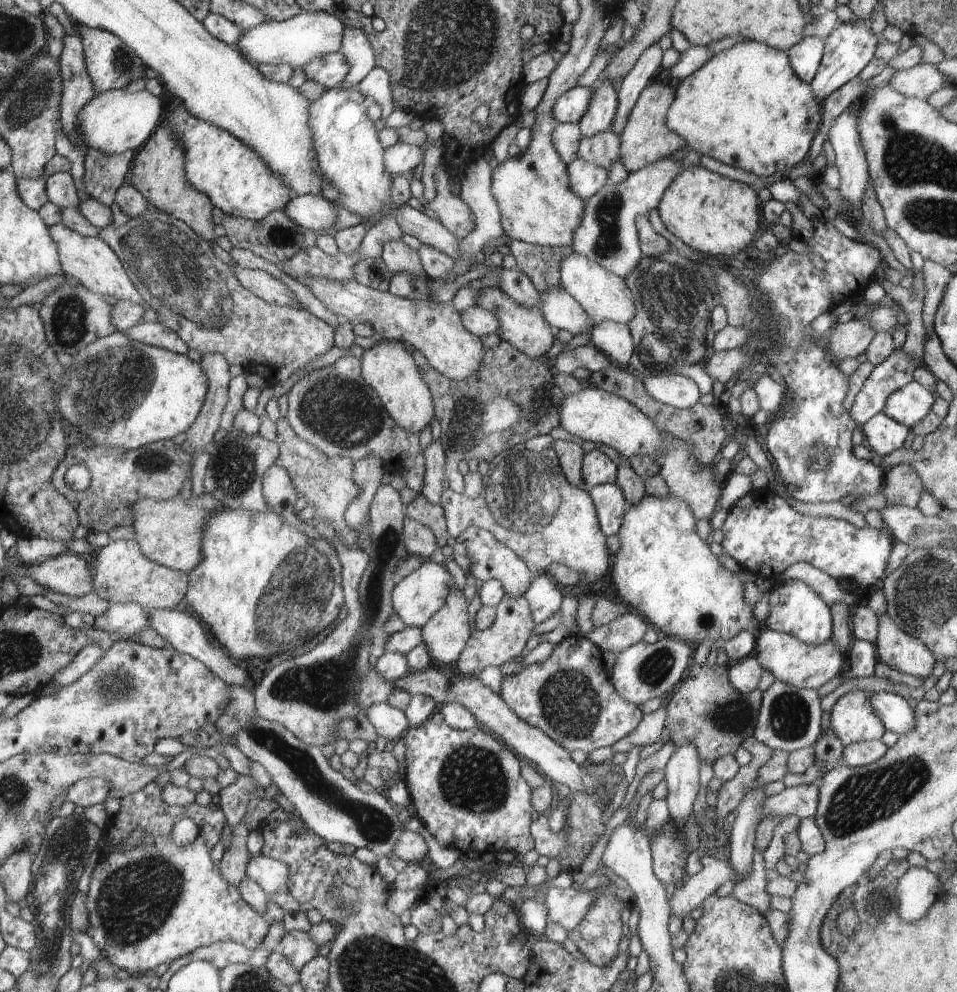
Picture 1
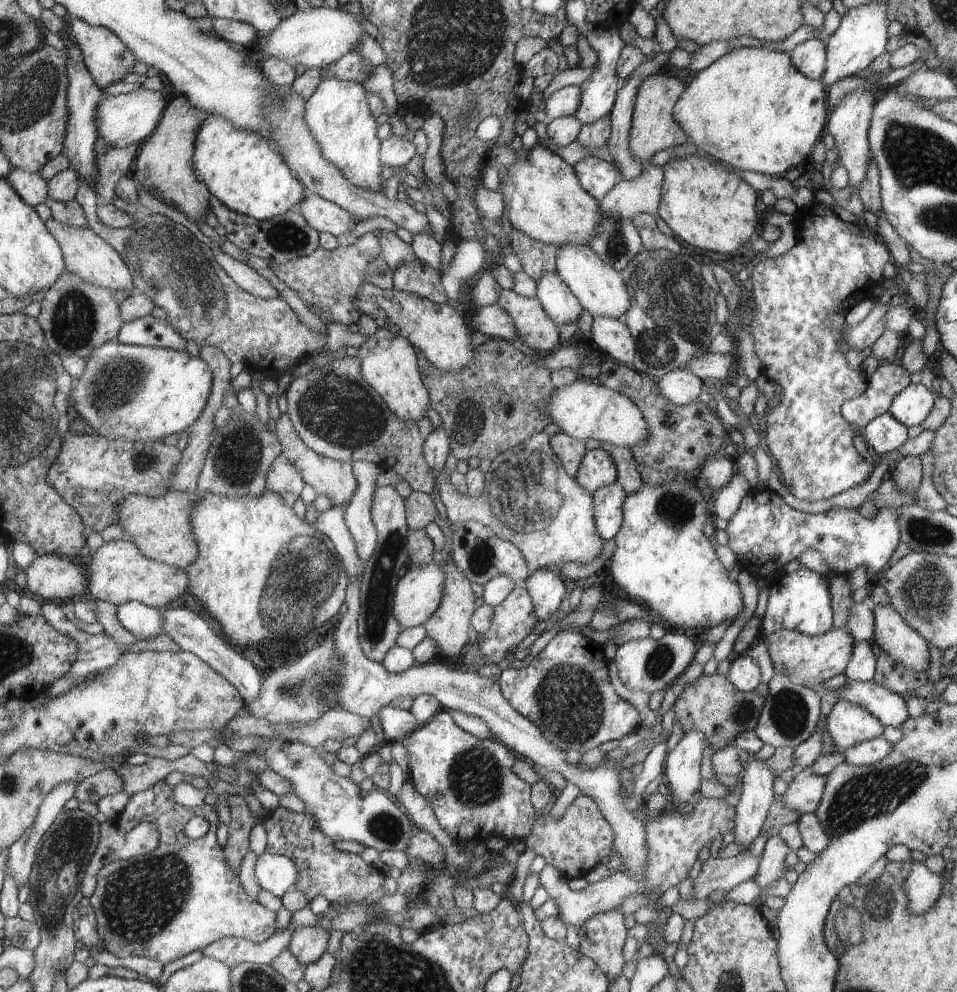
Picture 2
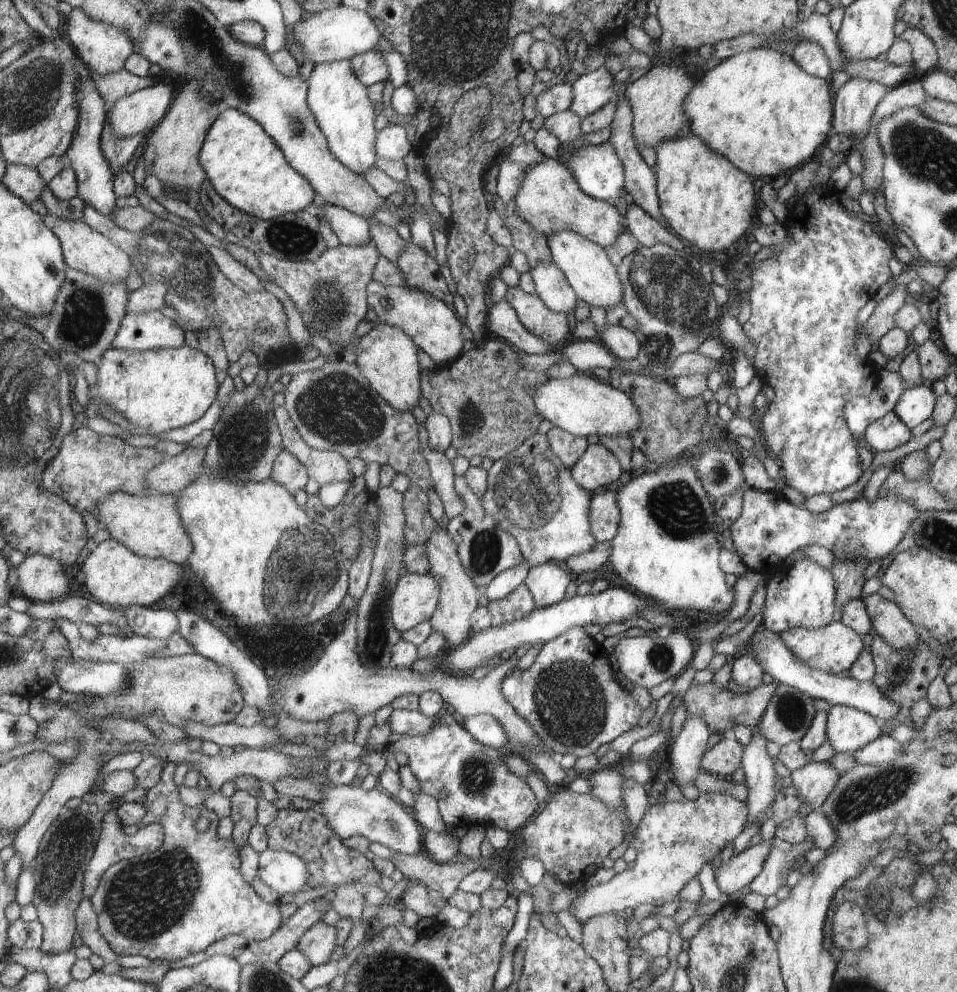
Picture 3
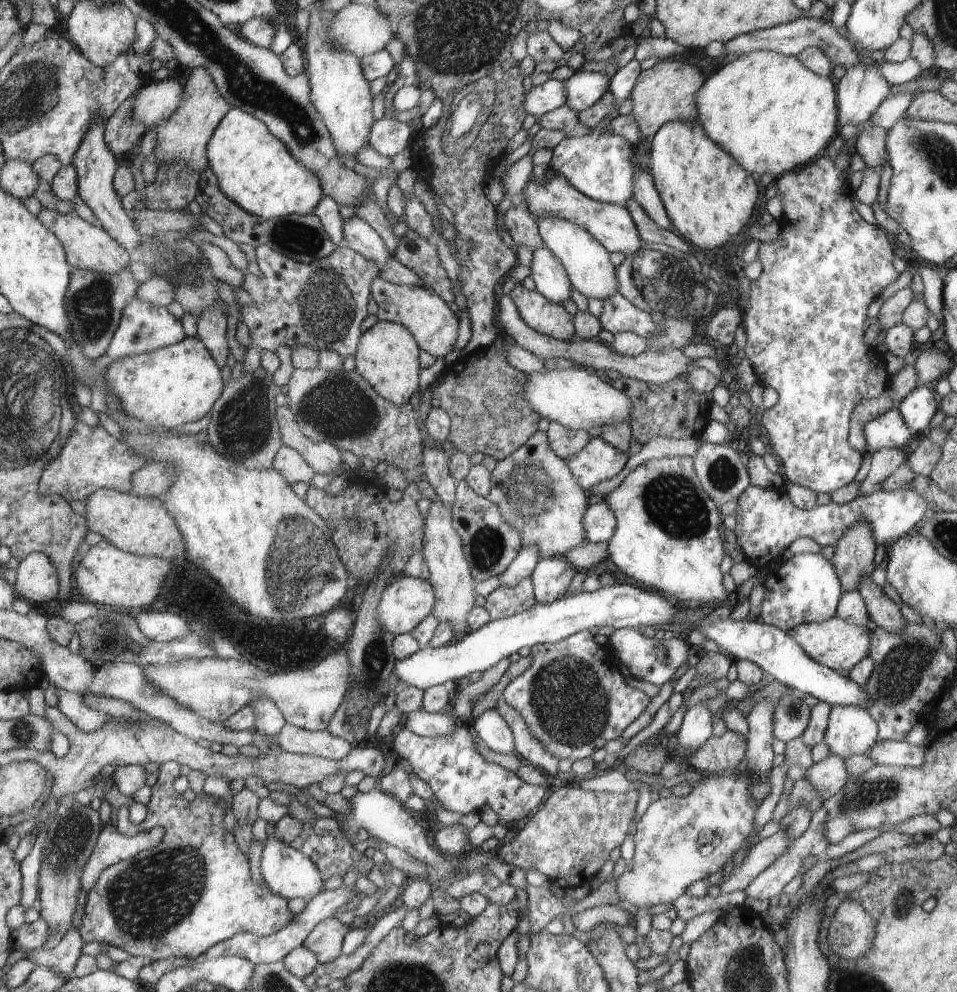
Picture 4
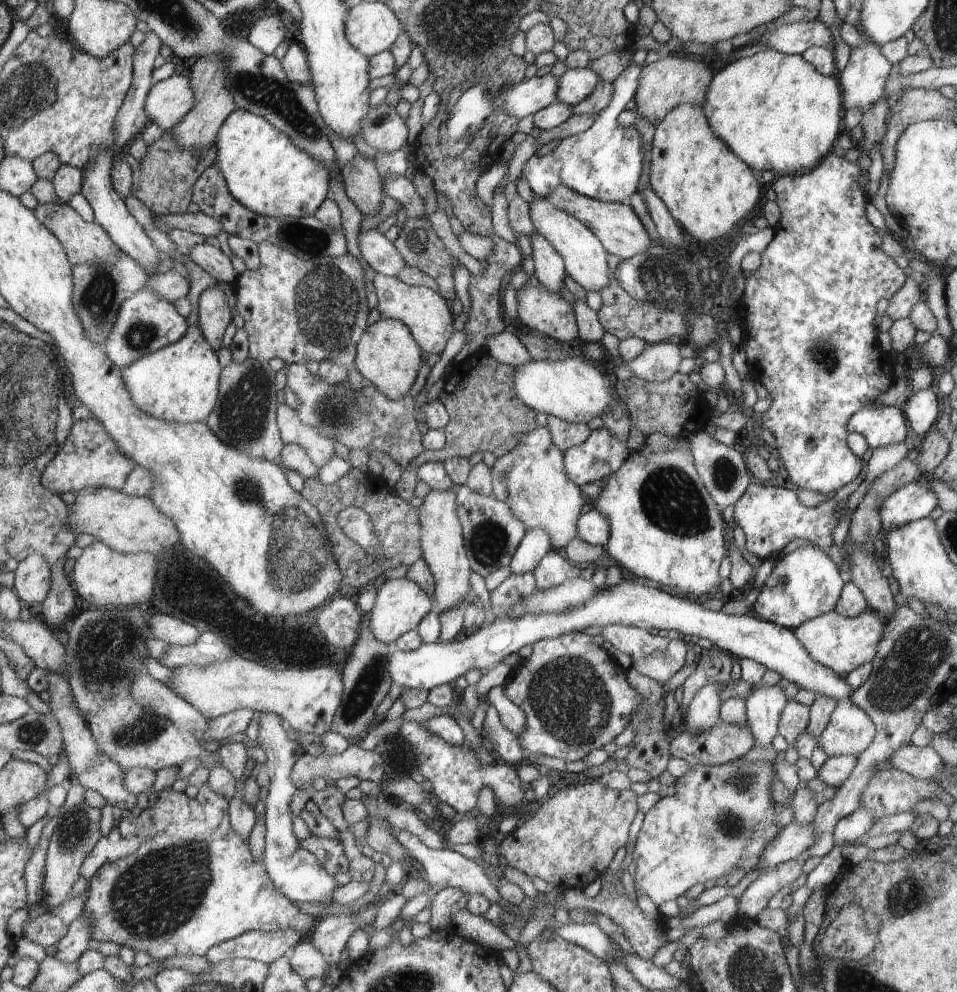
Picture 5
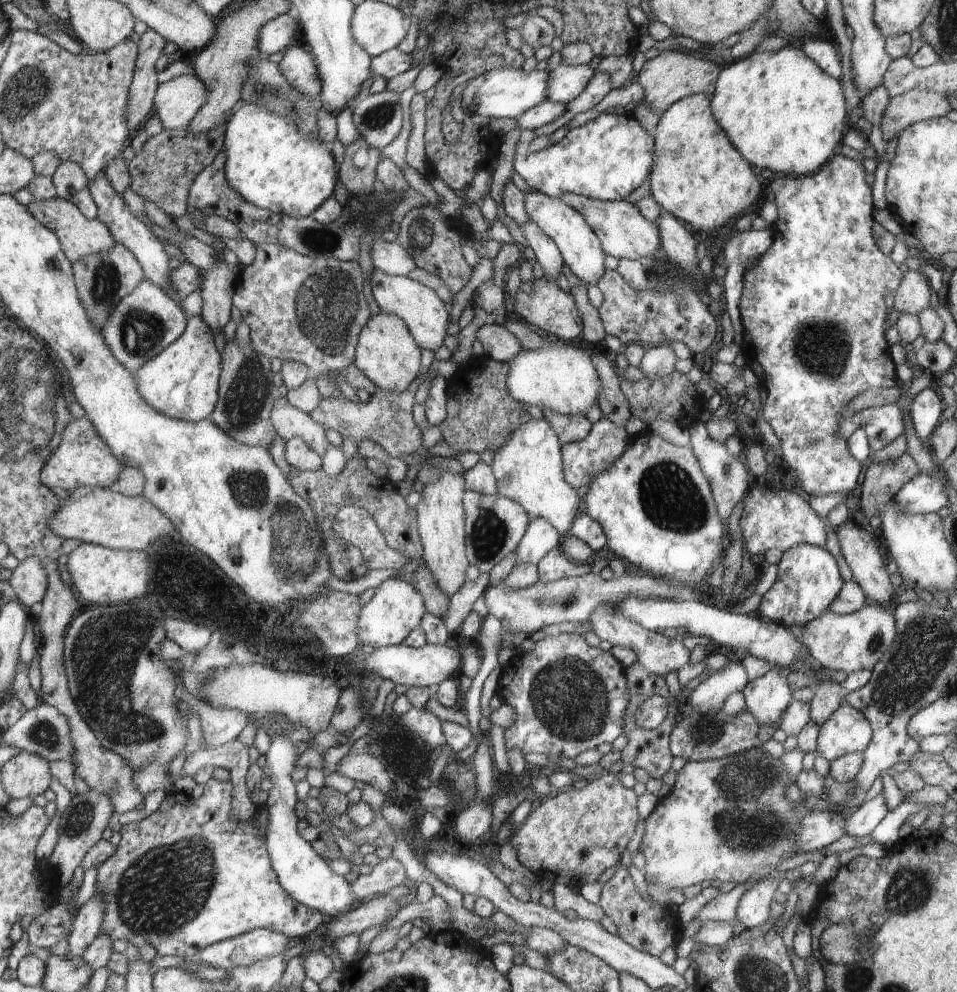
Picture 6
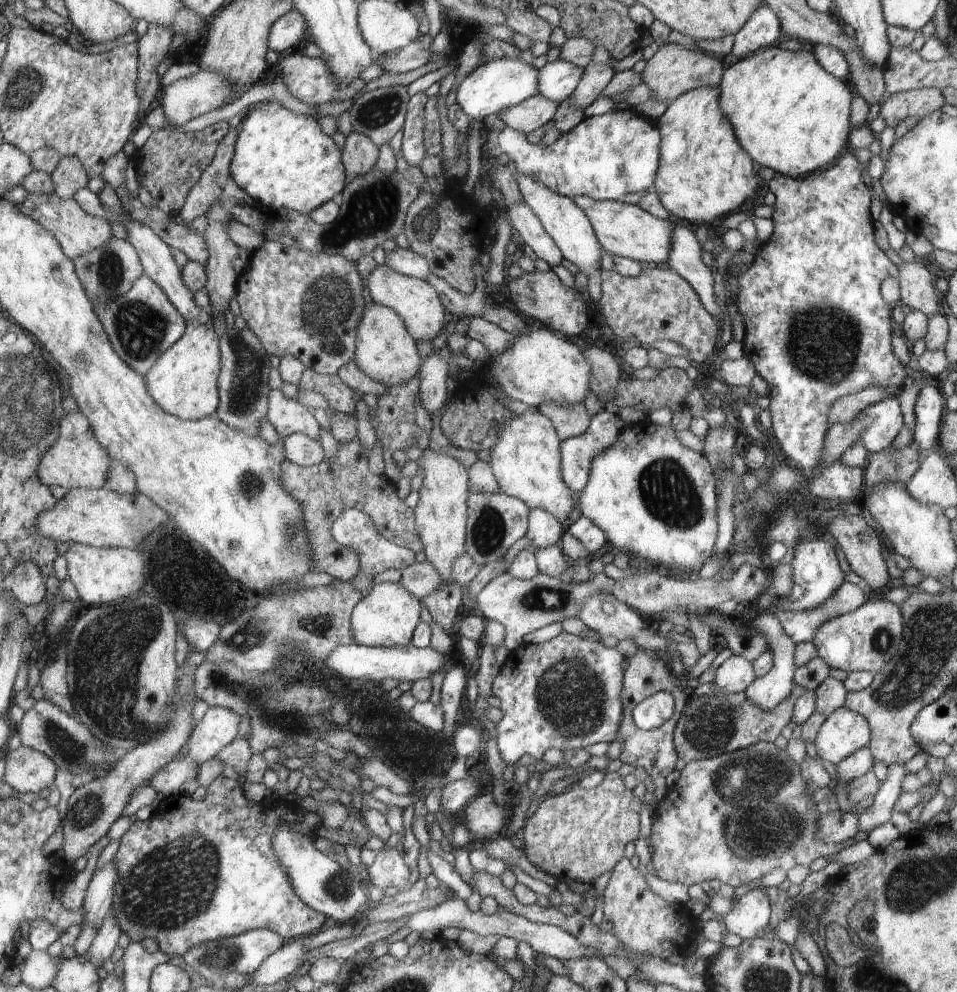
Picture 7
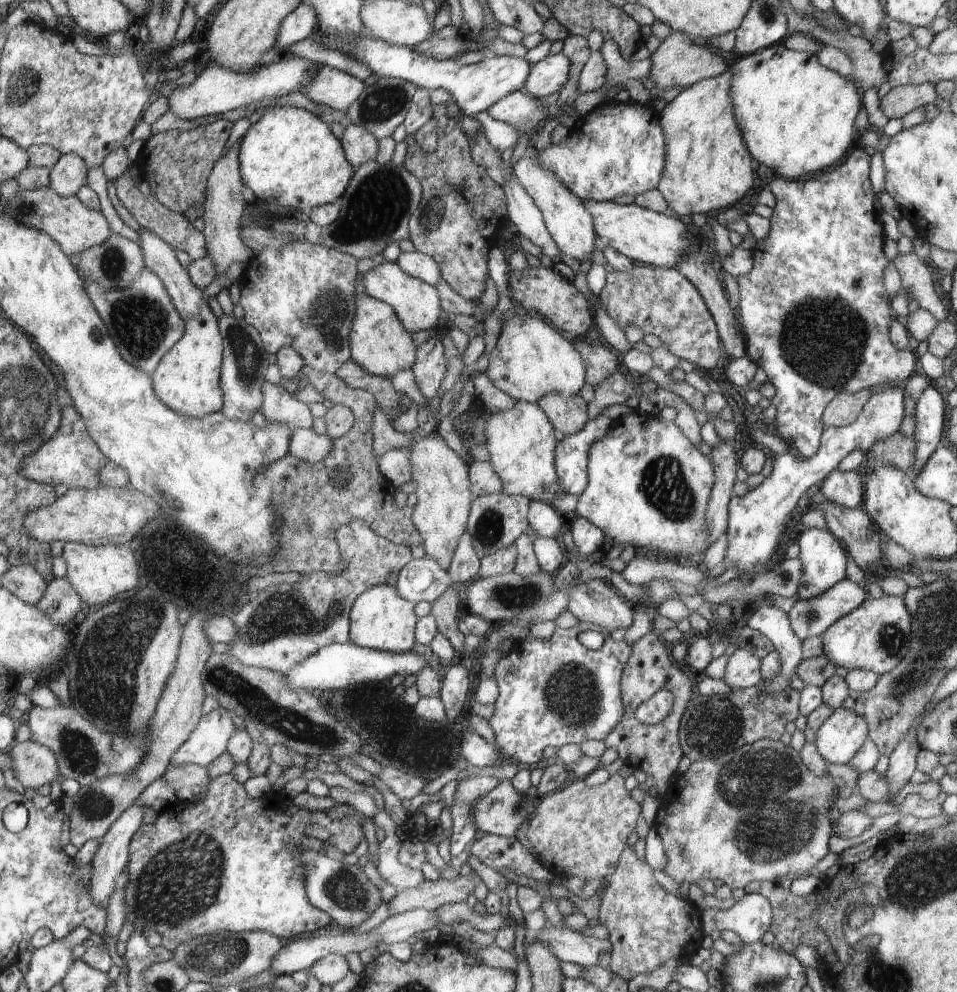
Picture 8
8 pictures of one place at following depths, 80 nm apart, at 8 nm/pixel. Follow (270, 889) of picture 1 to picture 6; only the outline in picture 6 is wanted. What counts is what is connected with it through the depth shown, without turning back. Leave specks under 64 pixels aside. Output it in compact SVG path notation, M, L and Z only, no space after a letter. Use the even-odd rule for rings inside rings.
M267 726L265 728L268 730L270 737L270 748L266 752L266 764L268 765L268 770L270 770L270 780L272 780L272 788L268 791L268 800L265 804L265 808L268 811L270 818L270 824L268 824L268 830L266 830L266 847L268 848L268 858L273 862L273 868L277 871L278 882L282 884L282 888L290 894L290 898L294 898L296 902L304 904L313 910L316 910L323 915L332 916L338 918L346 912L350 912L354 906L359 904L358 898L350 892L350 883L347 882L343 875L334 872L328 862L314 850L311 842L308 842L298 834L297 823L299 822L298 817L295 812L295 805L299 800L296 794L296 783L292 780L292 772L296 769L296 762L302 753L303 746L295 745L290 742L286 736L282 734L276 734L276 732L271 732Z

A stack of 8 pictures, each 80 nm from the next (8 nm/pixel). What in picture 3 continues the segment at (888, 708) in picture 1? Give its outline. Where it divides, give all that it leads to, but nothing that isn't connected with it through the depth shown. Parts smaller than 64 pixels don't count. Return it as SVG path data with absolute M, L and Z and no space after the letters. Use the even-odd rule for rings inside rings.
M761 626L756 629L748 641L742 645L747 651L747 655L754 654L756 662L762 666L762 670L769 674L780 684L786 684L810 698L824 700L832 705L845 705L870 714L878 720L878 723L888 722L898 714L898 704L886 698L880 690L874 686L872 681L861 682L854 678L842 678L841 675L828 674L822 670L817 670L810 666L808 662L803 662L794 654L794 650L786 645L780 634L775 634L772 630L767 630ZM750 650L750 652L748 651Z

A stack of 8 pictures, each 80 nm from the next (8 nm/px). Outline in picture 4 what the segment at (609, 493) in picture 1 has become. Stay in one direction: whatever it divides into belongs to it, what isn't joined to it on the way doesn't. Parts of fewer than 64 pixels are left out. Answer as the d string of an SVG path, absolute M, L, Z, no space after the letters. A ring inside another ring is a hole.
M604 499L591 500L582 522L585 526L586 543L608 543L617 533L617 518Z

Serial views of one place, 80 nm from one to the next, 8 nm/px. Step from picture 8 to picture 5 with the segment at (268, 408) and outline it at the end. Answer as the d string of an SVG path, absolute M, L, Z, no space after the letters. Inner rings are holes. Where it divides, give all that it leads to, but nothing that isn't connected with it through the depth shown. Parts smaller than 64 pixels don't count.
M279 404L276 410L277 426L285 444L298 444L310 454L310 460L316 462L318 469L335 455L334 441L318 434L312 426L306 426L297 410L290 406Z

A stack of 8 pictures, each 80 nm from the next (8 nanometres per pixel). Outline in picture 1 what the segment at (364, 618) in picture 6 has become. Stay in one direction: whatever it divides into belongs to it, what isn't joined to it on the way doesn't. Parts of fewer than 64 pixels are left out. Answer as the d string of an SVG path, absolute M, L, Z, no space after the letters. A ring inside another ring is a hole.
M426 560L420 568L408 574L405 578L399 579L394 586L391 604L395 615L405 623L406 627L422 628L434 614L438 613L438 610L442 609L442 606L445 606L454 584L455 579L446 567L431 560Z

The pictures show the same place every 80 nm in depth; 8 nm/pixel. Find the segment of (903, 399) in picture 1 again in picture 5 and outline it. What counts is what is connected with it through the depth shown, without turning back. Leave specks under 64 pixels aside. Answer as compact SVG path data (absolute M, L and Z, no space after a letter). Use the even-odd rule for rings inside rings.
M922 389L913 392L904 404L904 416L910 429L921 437L935 428L940 412L941 395L937 390Z

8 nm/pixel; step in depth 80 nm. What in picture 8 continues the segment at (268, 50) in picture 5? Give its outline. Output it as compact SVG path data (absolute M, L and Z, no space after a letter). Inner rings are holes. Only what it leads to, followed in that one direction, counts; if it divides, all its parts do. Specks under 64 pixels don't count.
M302 3L282 22L281 29L278 30L276 50L282 54L286 46L313 36L317 28L318 14L310 4Z

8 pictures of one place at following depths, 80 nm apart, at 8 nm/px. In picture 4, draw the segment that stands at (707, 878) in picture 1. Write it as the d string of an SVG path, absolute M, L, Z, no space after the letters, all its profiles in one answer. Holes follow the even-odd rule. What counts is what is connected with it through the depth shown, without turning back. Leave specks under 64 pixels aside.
M776 832L773 836L757 841L746 858L742 862L740 868L734 869L730 876L726 876L719 885L722 894L736 892L736 890L744 891L746 886L761 874L772 862L782 856L783 852L788 850L788 846L794 840L786 836L786 832Z

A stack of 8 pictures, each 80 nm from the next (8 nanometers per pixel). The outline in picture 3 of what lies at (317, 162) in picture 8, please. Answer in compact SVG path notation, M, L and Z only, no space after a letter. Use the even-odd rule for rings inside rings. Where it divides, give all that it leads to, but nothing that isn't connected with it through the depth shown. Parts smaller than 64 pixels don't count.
M225 108L214 122L200 158L218 195L234 208L255 218L271 220L306 210L317 198L313 184L292 166L265 128L252 116L234 108Z

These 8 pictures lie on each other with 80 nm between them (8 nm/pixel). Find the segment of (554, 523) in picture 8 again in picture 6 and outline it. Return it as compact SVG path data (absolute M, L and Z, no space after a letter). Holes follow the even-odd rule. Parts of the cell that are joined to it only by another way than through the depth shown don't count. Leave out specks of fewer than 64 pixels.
M532 518L528 532L517 547L518 564L536 564L559 546L562 537L560 532L546 518Z

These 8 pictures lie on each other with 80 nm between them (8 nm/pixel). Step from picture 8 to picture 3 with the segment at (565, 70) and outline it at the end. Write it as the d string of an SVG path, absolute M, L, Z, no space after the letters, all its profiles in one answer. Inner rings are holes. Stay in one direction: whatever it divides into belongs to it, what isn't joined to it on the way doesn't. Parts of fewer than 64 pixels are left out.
M608 66L581 75L573 84L573 105L569 110L581 118L601 110L608 102L617 100L616 83Z

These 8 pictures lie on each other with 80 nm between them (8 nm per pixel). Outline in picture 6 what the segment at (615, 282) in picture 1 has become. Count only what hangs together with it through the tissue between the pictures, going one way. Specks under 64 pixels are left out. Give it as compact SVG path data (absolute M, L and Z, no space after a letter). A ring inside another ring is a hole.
M530 186L524 192L524 202L528 217L532 218L540 226L540 229L554 240L562 254L563 262L570 268L572 274L586 285L597 284L598 280L602 278L602 274L605 274L607 270L606 255L605 252L602 252L601 240L586 222L584 216L572 206L568 206L564 200L550 198L549 195L542 194L540 190L535 190Z

